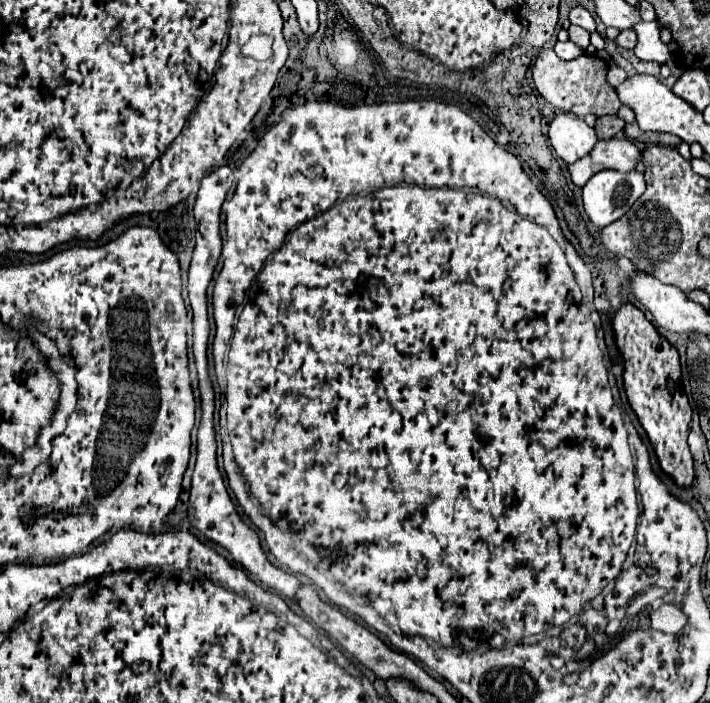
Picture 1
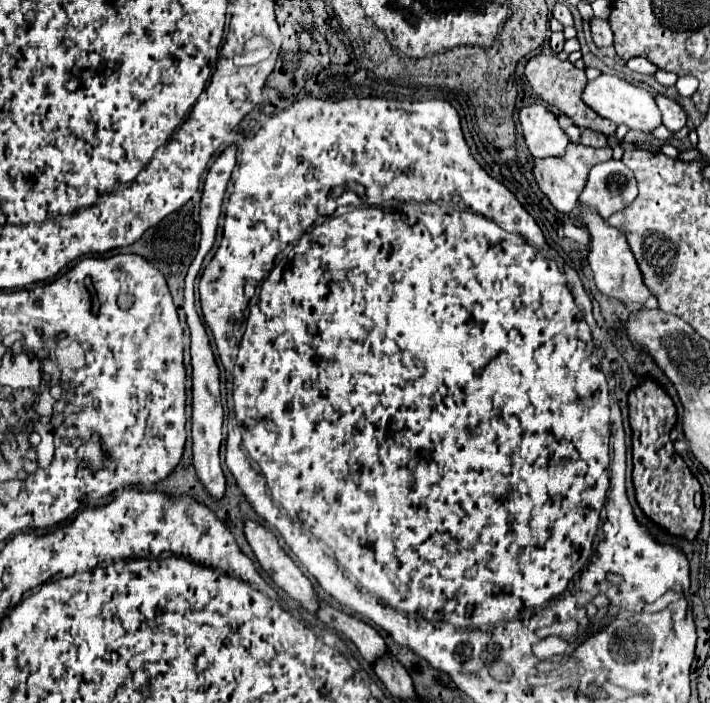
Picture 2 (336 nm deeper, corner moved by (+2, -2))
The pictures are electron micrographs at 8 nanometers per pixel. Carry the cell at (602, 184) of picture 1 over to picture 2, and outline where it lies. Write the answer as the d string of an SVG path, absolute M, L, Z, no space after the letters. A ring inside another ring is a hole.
M607 160L589 172L579 204L599 212L603 220L623 210L637 198L637 180L621 160Z

